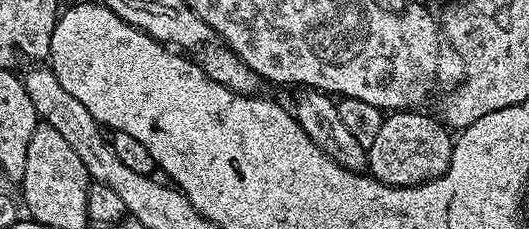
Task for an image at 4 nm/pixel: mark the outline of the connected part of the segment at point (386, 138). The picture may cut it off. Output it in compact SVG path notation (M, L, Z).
M417 109L385 115L383 125L368 147L368 174L388 187L417 187L439 178L451 165L455 142L450 128L440 118L420 115Z

